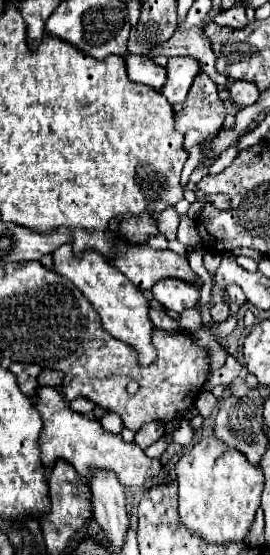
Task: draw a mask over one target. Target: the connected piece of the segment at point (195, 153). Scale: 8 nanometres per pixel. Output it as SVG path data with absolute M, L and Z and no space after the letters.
M196 144L189 149L189 157L184 165L183 174L181 174L180 184L183 186L187 186L187 182L189 182L189 178L191 173L197 166L197 162L201 160L202 157L202 145Z

